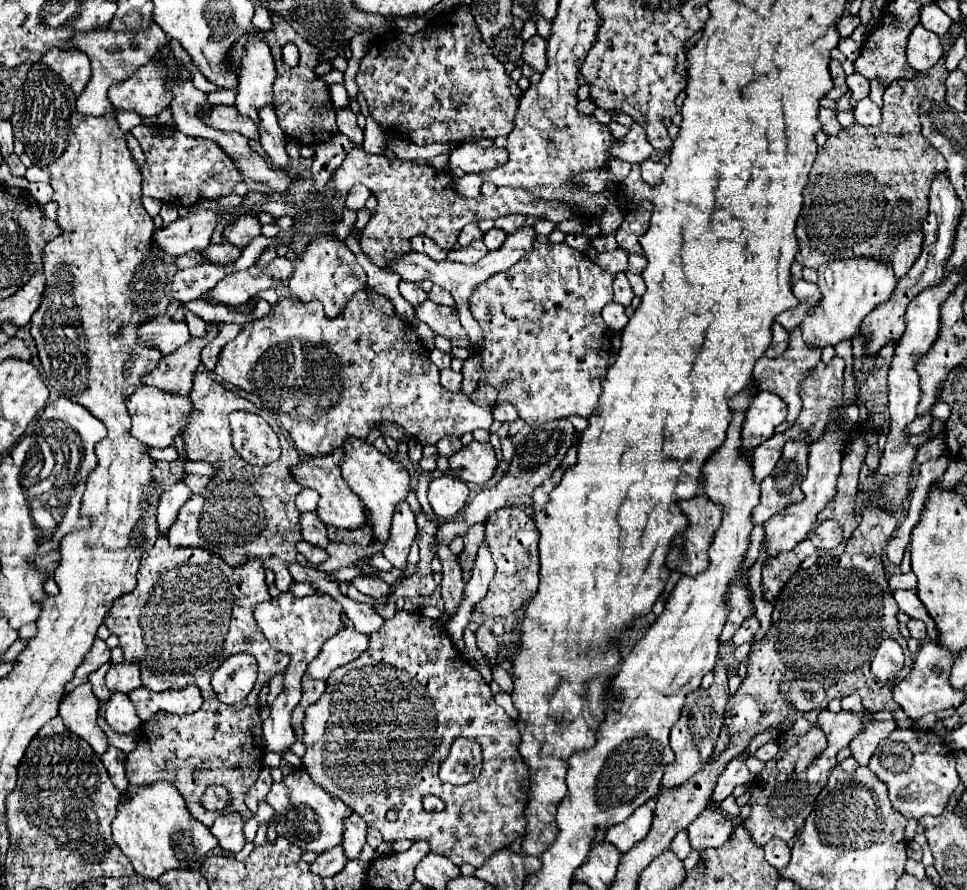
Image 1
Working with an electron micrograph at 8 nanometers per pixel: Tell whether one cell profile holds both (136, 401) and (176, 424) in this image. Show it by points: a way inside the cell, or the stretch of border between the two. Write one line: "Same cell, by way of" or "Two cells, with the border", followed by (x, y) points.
Same cell, by way of (157, 413)

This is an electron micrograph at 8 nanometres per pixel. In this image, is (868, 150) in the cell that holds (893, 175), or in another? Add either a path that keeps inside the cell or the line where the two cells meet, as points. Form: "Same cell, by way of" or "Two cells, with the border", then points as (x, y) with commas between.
Same cell, by way of (878, 166)

